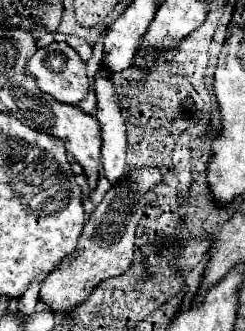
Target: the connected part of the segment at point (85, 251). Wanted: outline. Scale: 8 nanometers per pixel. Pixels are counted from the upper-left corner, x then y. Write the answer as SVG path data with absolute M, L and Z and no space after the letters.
M136 169L128 173L128 177L116 187L112 187L96 207L96 211L88 217L88 223L84 223L76 251L62 261L58 271L52 271L44 279L38 301L42 301L52 313L68 315L78 305L82 305L104 279L122 275L132 261L134 231L144 215L144 193L148 193L148 189L160 181L162 173L158 169Z

